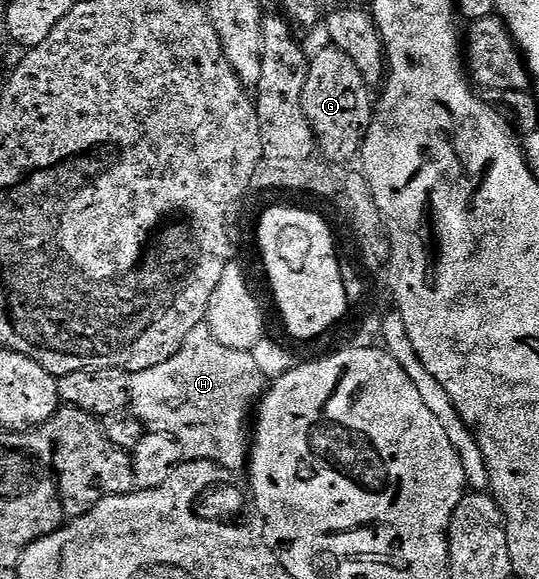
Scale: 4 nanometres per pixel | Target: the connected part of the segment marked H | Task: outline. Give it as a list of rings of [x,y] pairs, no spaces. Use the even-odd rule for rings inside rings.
[[[204,323],[198,325],[187,336],[177,355],[173,355],[157,367],[149,367],[140,373],[130,374],[129,409],[143,424],[144,430],[169,435],[190,460],[216,461],[227,470],[228,474],[235,475],[235,472],[249,461],[249,433],[248,430],[247,433],[243,430],[247,408],[250,407],[251,400],[253,405],[264,389],[264,375],[254,363],[250,352],[217,343],[210,327]]]

